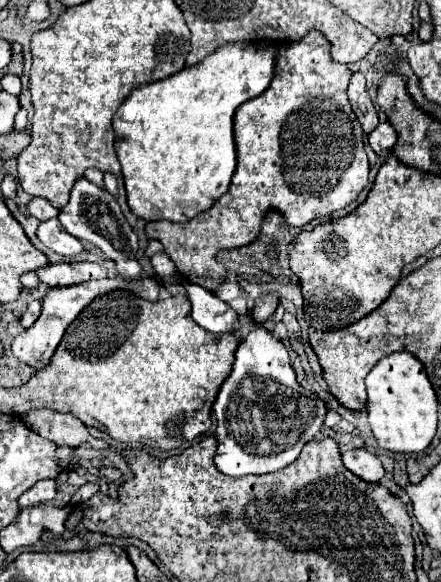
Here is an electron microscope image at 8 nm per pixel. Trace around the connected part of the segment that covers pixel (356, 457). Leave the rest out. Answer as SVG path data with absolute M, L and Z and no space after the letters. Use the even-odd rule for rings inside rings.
M366 449L346 451L346 453L342 453L342 461L354 475L358 475L360 479L364 479L368 483L378 483L386 473L380 459Z

